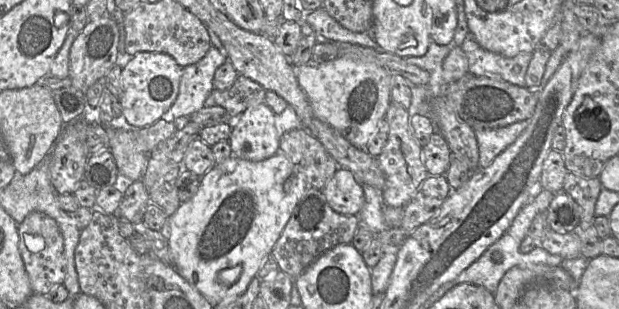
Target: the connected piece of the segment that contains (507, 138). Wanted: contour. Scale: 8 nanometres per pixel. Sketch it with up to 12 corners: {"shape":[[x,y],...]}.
{"shape":[[528,120],[475,131],[478,169],[488,167]]}

